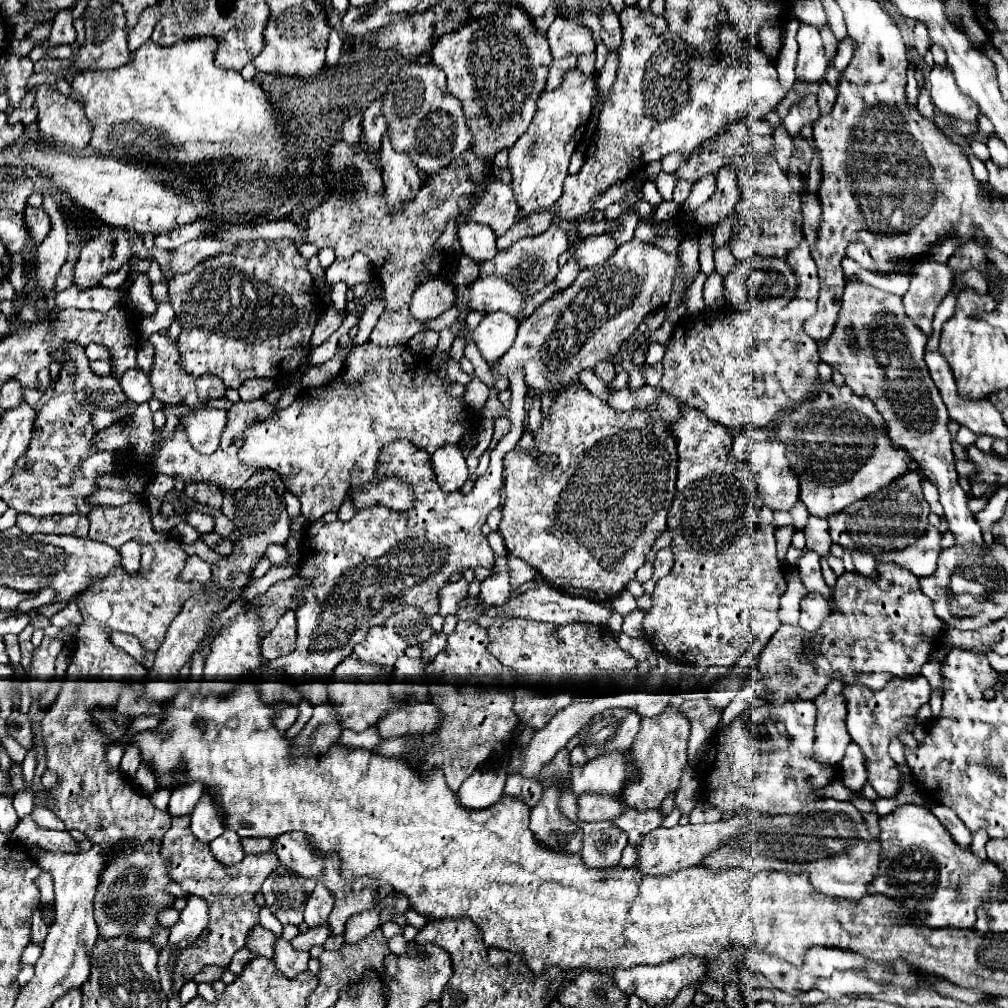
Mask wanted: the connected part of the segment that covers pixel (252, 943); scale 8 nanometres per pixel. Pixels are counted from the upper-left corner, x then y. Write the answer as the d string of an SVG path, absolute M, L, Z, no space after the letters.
M256 926L250 936L248 936L248 950L264 956L264 958L274 958L272 956L272 944L276 944L276 936L266 930L264 926Z

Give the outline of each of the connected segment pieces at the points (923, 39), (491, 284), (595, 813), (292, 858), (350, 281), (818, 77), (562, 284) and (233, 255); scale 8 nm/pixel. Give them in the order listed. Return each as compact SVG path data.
M918 24L918 26L916 26L916 50L918 50L920 56L924 56L924 54L928 52L928 48L930 48L928 30L926 30L922 24Z
M488 276L488 278L478 278L472 284L468 284L470 300L468 308L478 310L478 312L508 312L512 316L518 316L524 304L524 296L520 296L512 284L508 284L500 276Z
M583 794L576 800L578 804L578 818L582 822L600 822L600 820L614 820L624 812L624 804L610 796L600 794Z
M284 832L284 836L276 836L276 840L272 840L272 852L290 872L322 880L322 858L314 856L312 844L302 832Z
M356 252L348 260L334 260L334 264L326 268L326 280L330 284L346 282L348 286L354 286L360 282L370 282L372 278L372 264L368 264L368 258L360 252Z
M800 24L798 30L798 60L796 60L796 80L804 84L814 84L824 80L828 60L824 56L824 46L820 32L810 24Z
M578 238L578 240L574 242L574 246L568 250L568 252L570 252L570 260L568 260L568 264L566 264L566 266L562 266L562 268L560 268L560 272L558 272L556 280L554 280L554 284L556 284L556 292L560 292L560 290L568 288L568 284L572 284L572 280L576 280L576 276L578 276L578 264L576 264L574 252L576 252L576 248L578 248L580 240L582 240L582 238Z
M294 240L238 242L228 254L216 254L168 282L170 304L182 326L178 352L182 368L192 376L214 374L226 388L240 388L248 378L282 378L300 368L310 352L310 336L320 316L320 296Z

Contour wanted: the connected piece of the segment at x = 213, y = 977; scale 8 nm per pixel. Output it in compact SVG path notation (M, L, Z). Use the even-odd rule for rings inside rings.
M206 966L196 978L194 978L194 982L208 982L208 984L212 984L212 982L216 982L216 980L220 980L220 976L222 976L222 968L216 968L216 966Z

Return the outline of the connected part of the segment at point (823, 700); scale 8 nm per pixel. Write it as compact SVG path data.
M832 680L826 690L814 698L816 704L816 742L814 756L820 764L836 766L846 752L846 746L852 742L846 730L846 700L842 696L844 684Z

